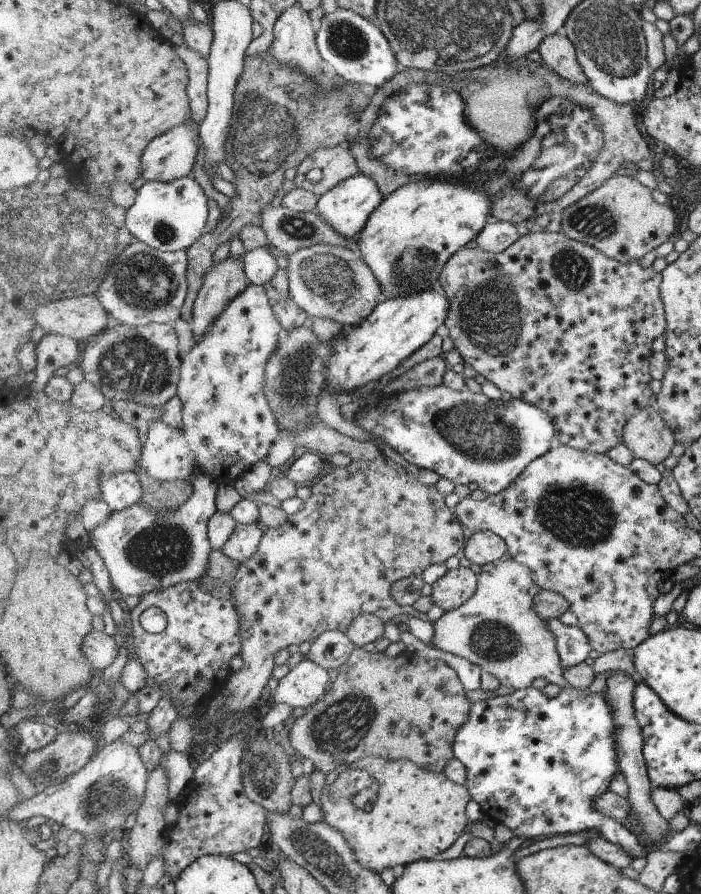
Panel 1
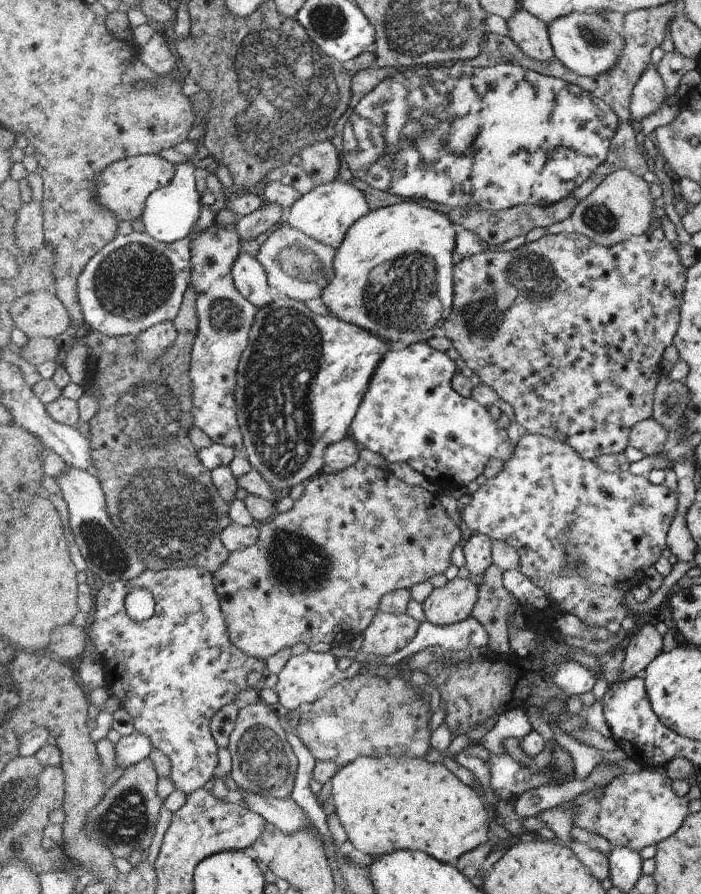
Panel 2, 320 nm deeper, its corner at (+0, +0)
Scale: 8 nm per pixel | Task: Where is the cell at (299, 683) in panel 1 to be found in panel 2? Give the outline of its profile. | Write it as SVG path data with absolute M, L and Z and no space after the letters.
M309 650L306 653L290 657L281 672L277 674L278 682L274 689L278 693L282 706L291 711L304 702L313 703L317 698L322 697L327 690L338 685L341 680L355 677L361 667L361 662L355 662L347 670L341 671L338 670L336 658L332 656L330 651L317 653Z

